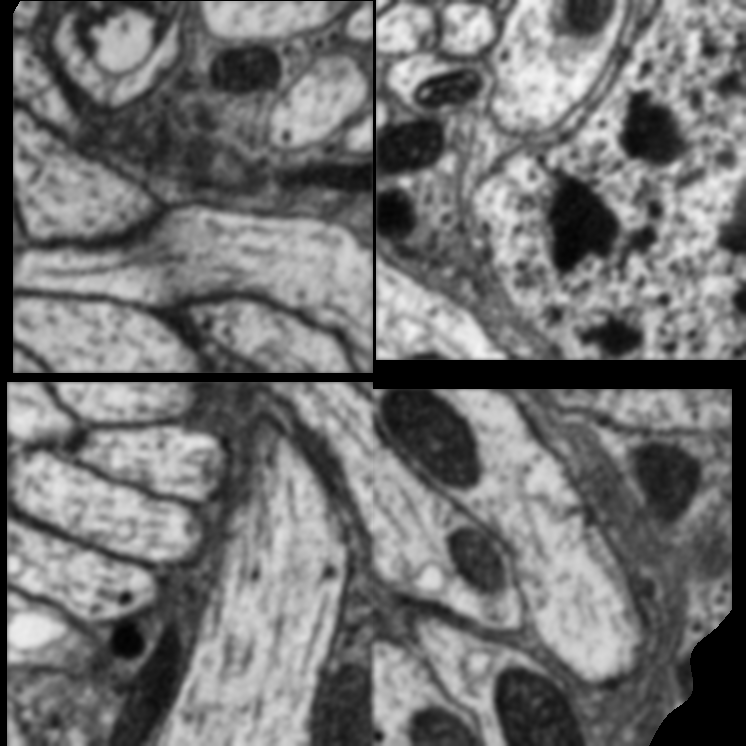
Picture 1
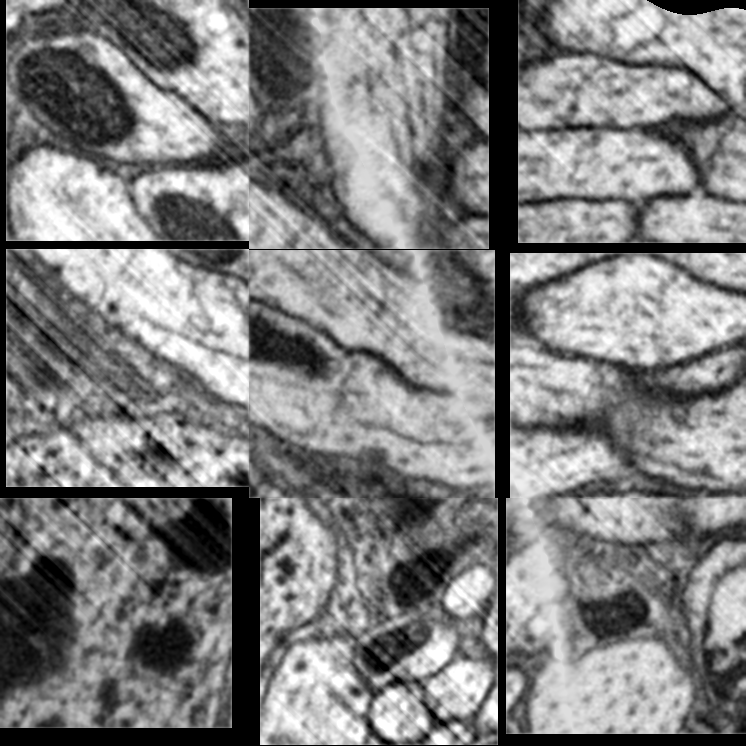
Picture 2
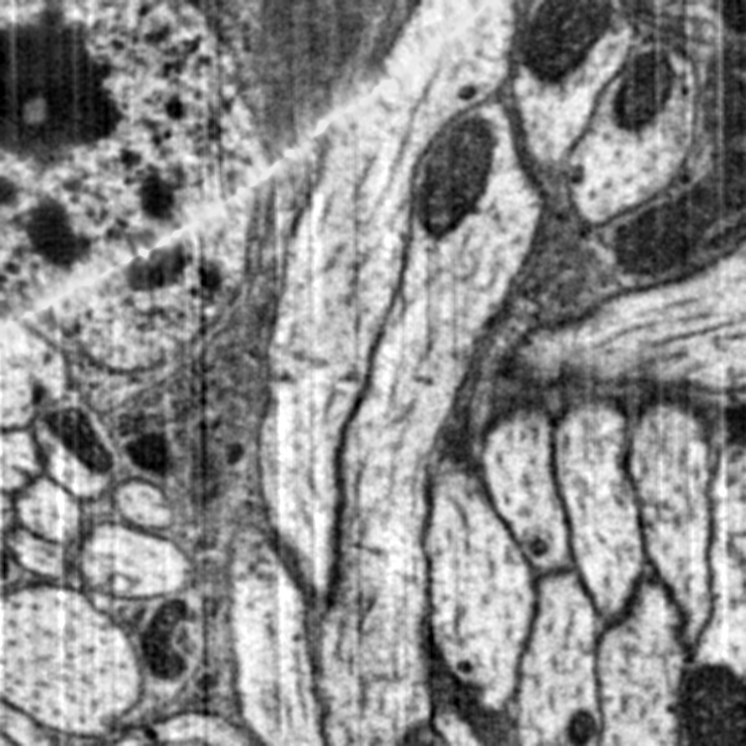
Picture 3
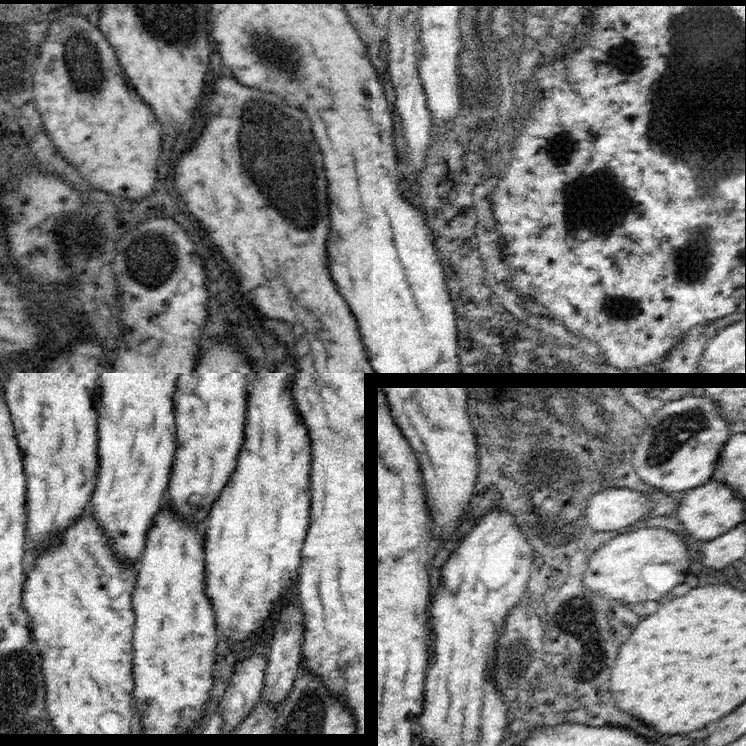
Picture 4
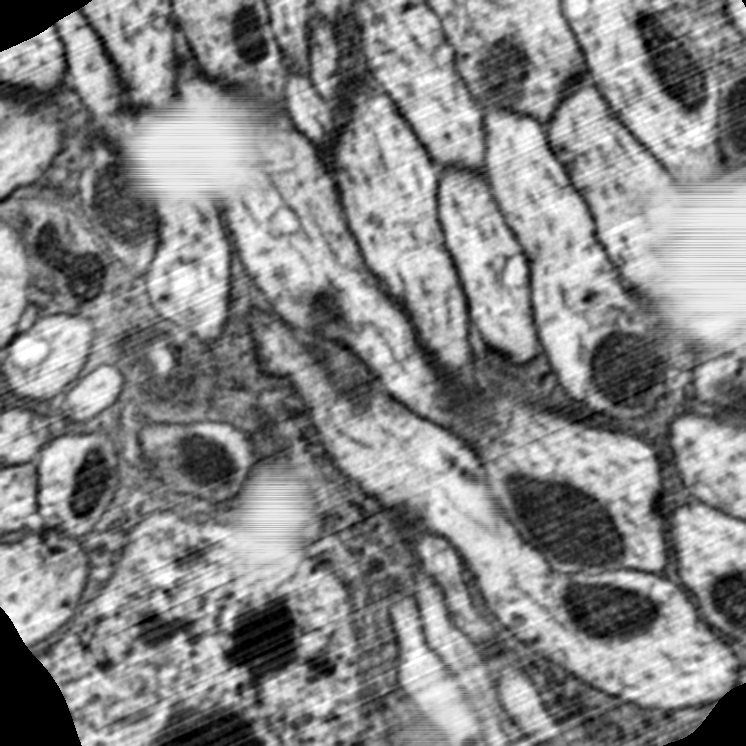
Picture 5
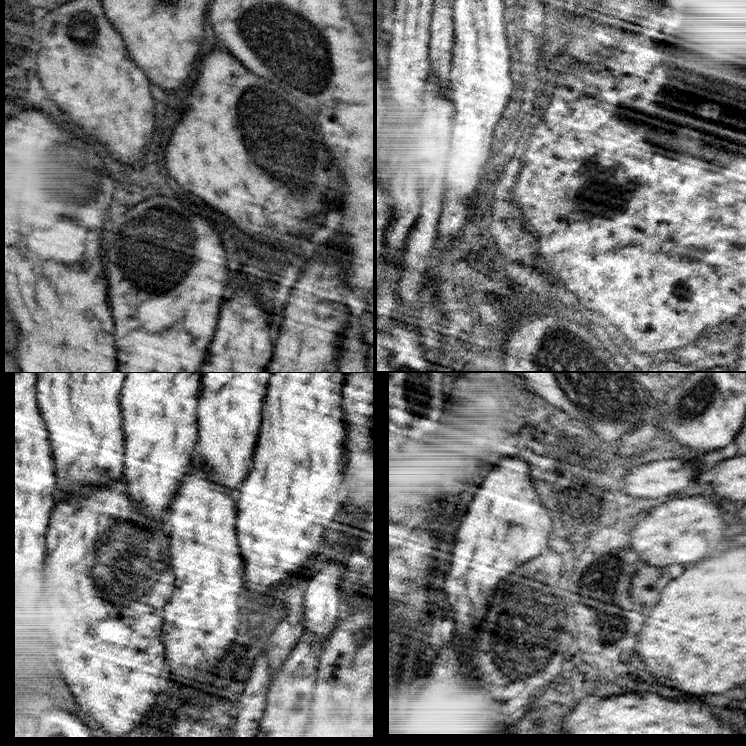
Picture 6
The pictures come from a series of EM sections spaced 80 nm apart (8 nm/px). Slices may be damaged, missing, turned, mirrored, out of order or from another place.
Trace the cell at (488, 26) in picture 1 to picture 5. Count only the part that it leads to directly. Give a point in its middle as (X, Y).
(6, 495)

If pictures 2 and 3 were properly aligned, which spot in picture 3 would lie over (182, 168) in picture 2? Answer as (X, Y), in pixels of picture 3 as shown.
(513, 156)

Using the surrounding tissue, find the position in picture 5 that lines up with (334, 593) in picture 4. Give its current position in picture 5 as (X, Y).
(285, 156)

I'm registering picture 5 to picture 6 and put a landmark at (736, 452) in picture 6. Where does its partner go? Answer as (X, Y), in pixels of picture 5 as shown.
(26, 463)

